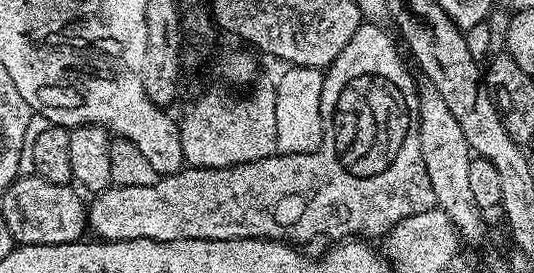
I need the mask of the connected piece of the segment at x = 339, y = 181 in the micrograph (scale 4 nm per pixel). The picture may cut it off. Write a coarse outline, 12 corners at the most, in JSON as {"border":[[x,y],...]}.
{"border":[[399,48],[326,69],[323,141],[108,186],[108,240],[386,237],[436,207]]}

